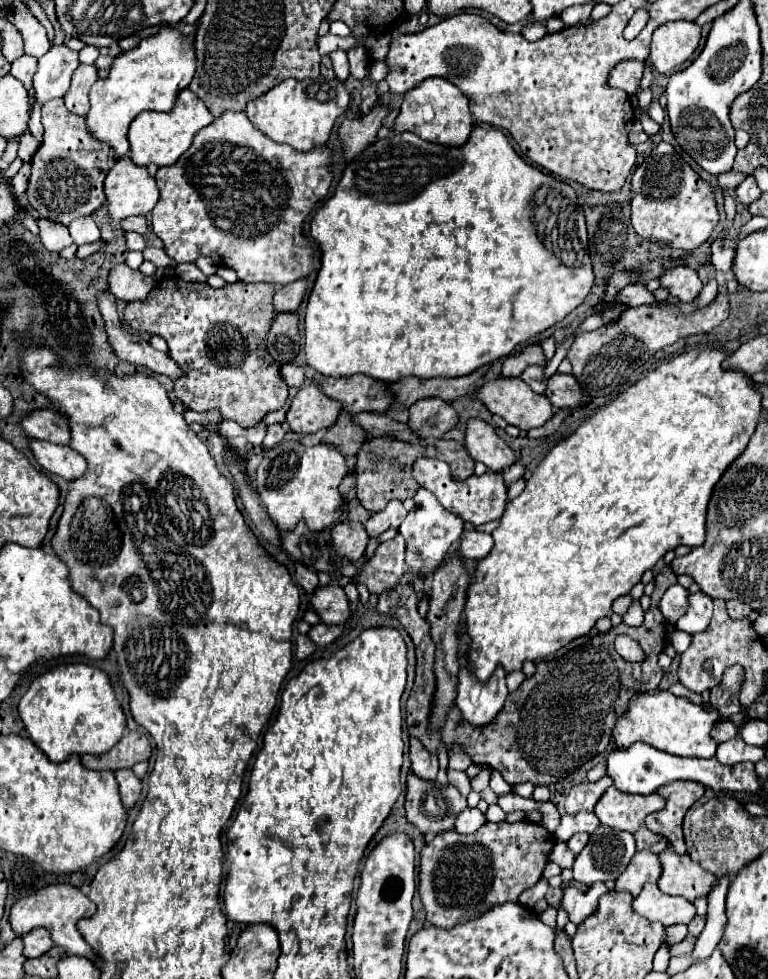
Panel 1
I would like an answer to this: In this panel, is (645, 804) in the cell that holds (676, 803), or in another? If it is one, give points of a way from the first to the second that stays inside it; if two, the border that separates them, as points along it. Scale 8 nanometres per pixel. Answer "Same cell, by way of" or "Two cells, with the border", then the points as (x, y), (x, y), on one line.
Two cells, with the border (657, 792), (666, 799), (666, 805), (660, 811), (650, 814), (646, 818), (646, 824), (653, 833), (666, 837), (669, 840), (670, 848)

